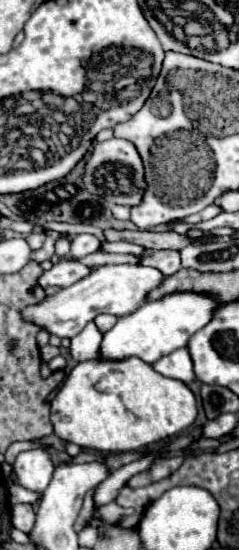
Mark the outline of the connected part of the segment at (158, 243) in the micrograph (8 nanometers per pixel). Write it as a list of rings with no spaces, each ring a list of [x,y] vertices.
[[[104,230],[106,240],[116,242],[132,242],[144,248],[172,248],[172,250],[182,250],[184,246],[192,244],[194,238],[188,234],[176,234],[176,232],[140,232],[140,230]]]

